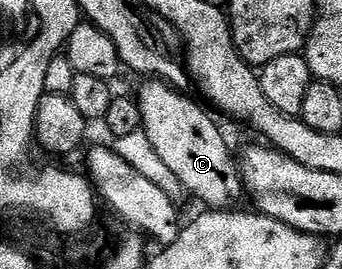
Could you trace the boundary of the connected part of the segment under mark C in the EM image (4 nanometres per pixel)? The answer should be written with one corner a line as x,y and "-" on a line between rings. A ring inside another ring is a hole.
147,81
137,94
137,102
141,109
142,131
145,137
149,137
153,149
165,161
165,166
181,181
184,192
188,196
196,195
201,202
207,203
211,209
231,209
236,206
239,198
244,198
245,192
242,187
242,179
239,176
236,156
231,156
231,151
227,148
227,139
223,136
223,131
211,120
212,112
208,110
202,102
194,103
189,96
183,95
182,90
171,87
162,81

